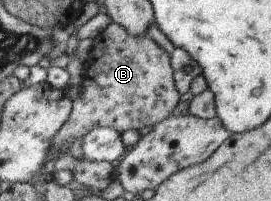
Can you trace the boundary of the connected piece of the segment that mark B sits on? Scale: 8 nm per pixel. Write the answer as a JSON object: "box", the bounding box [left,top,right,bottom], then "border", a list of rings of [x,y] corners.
{"box":[49,22,180,156],"border":[[[112,22],[98,36],[85,68],[86,74],[82,79],[81,86],[82,94],[74,100],[73,114],[69,122],[61,129],[61,133],[53,141],[49,156],[52,156],[58,149],[60,153],[68,153],[68,146],[74,142],[74,138],[79,138],[83,142],[83,139],[98,127],[116,128],[122,133],[128,129],[138,131],[145,126],[152,126],[157,122],[166,120],[174,112],[174,108],[180,104],[180,92],[178,92],[176,82],[174,82],[174,70],[172,70],[170,54],[164,48],[155,44],[150,36],[133,38],[120,23]]]}

